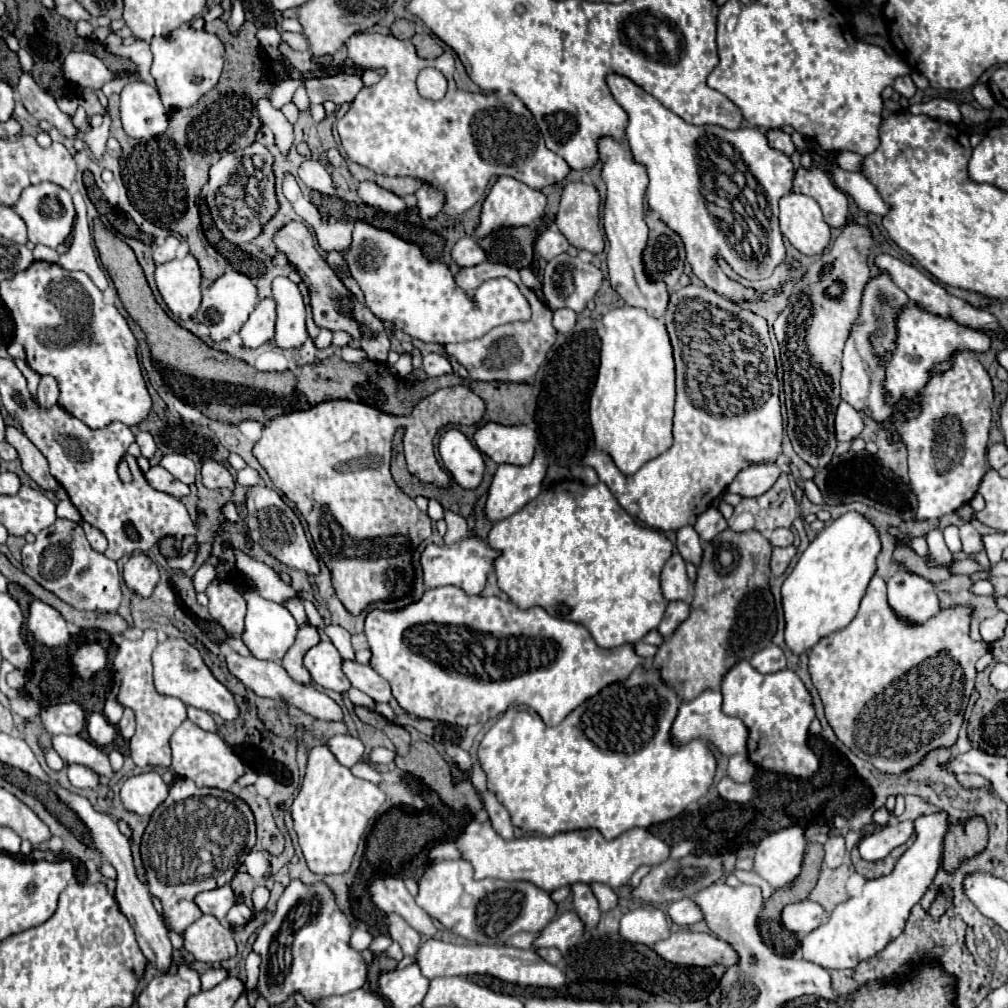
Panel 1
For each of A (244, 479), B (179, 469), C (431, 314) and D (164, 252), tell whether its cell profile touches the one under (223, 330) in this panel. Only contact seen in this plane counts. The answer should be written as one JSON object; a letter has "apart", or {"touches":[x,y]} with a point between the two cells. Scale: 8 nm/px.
{"A":"apart","B":"apart","C":"apart","D":"apart"}

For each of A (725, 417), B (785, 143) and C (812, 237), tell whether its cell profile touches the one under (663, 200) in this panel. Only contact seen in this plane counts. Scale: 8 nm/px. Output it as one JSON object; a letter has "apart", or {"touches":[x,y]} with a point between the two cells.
{"A":{"touches":[721,295]},"B":{"touches":[774,147]},"C":{"touches":[779,212]}}

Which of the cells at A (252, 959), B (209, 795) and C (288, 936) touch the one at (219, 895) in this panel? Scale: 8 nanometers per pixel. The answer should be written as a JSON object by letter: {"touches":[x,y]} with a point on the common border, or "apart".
{"A":"apart","B":{"touches":[201,892]},"C":"apart"}

